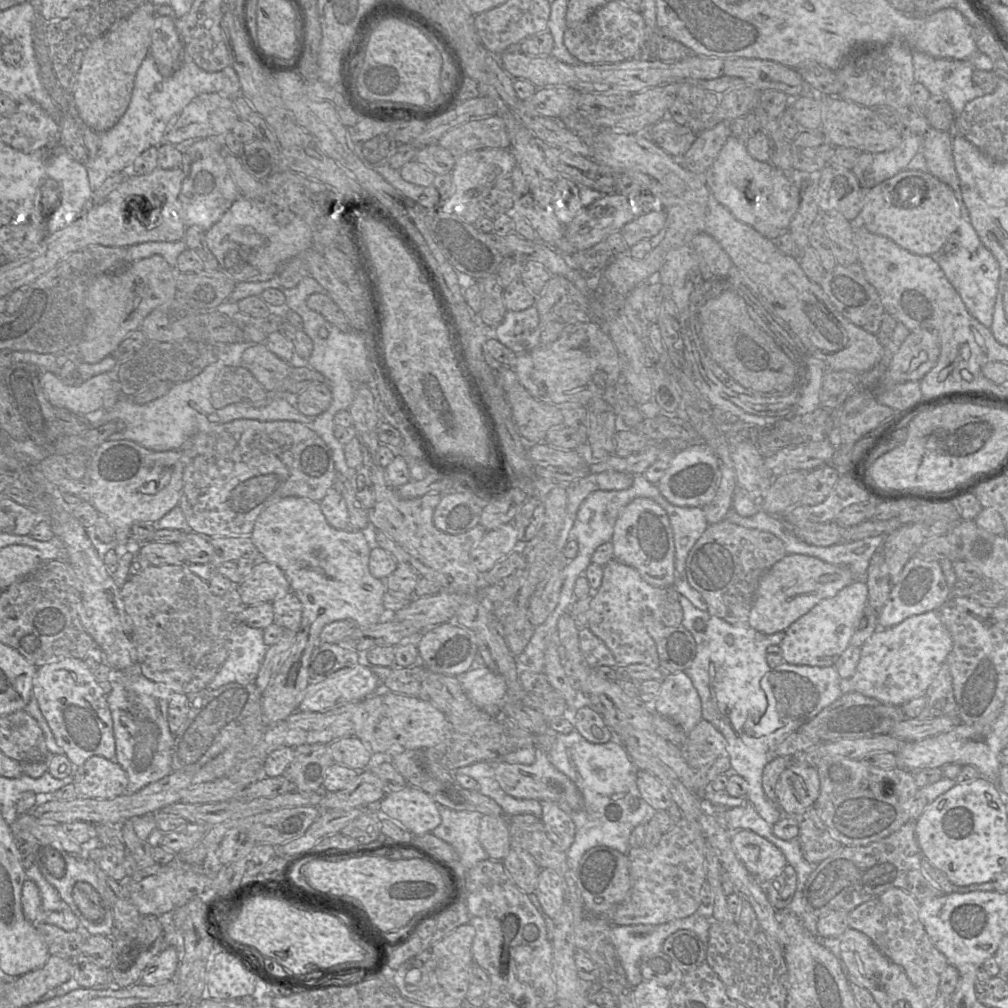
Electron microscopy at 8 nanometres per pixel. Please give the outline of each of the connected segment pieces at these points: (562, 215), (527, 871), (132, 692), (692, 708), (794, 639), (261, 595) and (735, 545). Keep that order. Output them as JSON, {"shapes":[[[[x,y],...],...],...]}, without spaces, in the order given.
{"shapes":[[[[561,176],[556,183],[555,200],[551,199],[551,208],[566,231],[566,225],[584,207],[580,200],[580,186],[576,182]]],[[[511,848],[502,861],[514,884],[526,894],[535,893],[541,867],[534,858],[519,848]]],[[[113,672],[112,689],[106,700],[113,720],[115,759],[126,772],[126,795],[131,795],[156,782],[172,771],[171,757],[174,735],[167,721],[172,690],[164,683],[154,682],[142,674]]],[[[684,672],[667,674],[661,680],[659,694],[651,707],[681,726],[686,733],[702,719],[699,694]]],[[[854,580],[835,596],[821,600],[785,630],[785,636],[779,644],[784,661],[794,665],[834,666],[850,646],[850,639],[867,602],[868,588],[864,580]]],[[[262,559],[254,563],[248,578],[237,588],[246,606],[273,603],[290,591],[289,581],[283,571],[274,563]]],[[[725,518],[709,525],[691,548],[685,563],[685,577],[701,594],[710,615],[734,626],[744,626],[748,624],[761,577],[786,555],[784,543],[774,534],[737,525]]]]}

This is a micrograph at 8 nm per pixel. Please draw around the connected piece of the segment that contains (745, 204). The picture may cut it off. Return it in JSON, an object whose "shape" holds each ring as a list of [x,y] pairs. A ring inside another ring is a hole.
{"shape":[[[731,135],[703,177],[715,198],[735,218],[752,226],[764,237],[775,239],[788,231],[800,203],[798,187],[789,178],[789,171],[783,172],[769,162],[754,159],[742,140]]]}

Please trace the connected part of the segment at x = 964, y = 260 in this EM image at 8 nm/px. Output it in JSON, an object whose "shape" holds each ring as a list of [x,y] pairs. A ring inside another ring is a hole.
{"shape":[[[959,203],[959,205],[961,208],[961,221],[957,230],[960,236],[959,247],[955,252],[940,253],[936,260],[949,282],[960,295],[968,312],[981,324],[990,328],[998,292],[1000,266],[995,256],[983,244],[972,226],[965,204],[961,205]]]}

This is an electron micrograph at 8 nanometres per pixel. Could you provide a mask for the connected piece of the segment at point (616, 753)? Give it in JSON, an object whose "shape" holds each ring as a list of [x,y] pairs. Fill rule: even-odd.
{"shape":[[[573,730],[568,734],[556,733],[555,744],[548,752],[548,758],[553,766],[568,776],[583,795],[583,808],[573,810],[567,803],[557,803],[570,815],[575,824],[575,838],[566,851],[567,863],[574,873],[574,879],[579,862],[586,851],[595,846],[608,846],[627,854],[630,845],[629,838],[633,829],[639,824],[646,823],[654,816],[654,810],[642,797],[637,787],[638,768],[634,765],[623,745],[613,741],[604,744],[595,744],[587,741],[579,732]]]}

